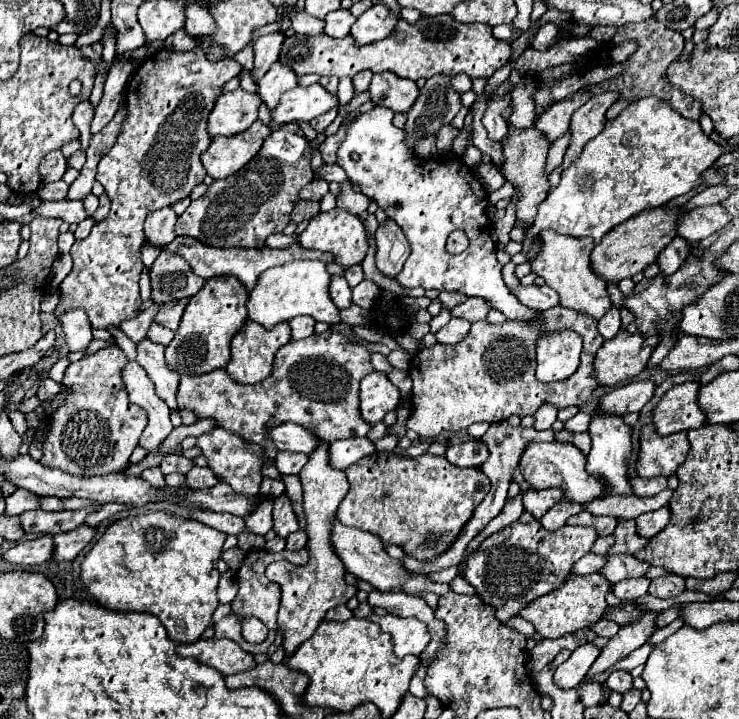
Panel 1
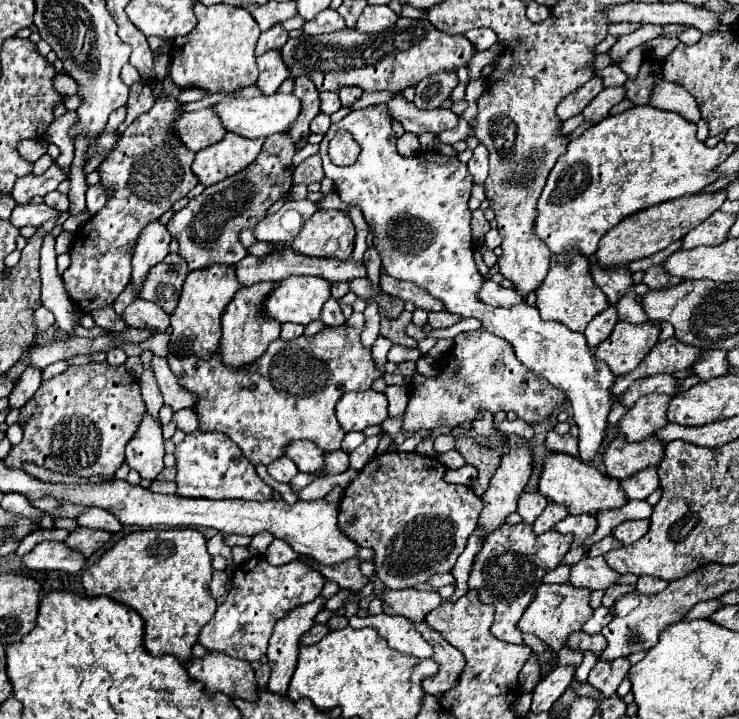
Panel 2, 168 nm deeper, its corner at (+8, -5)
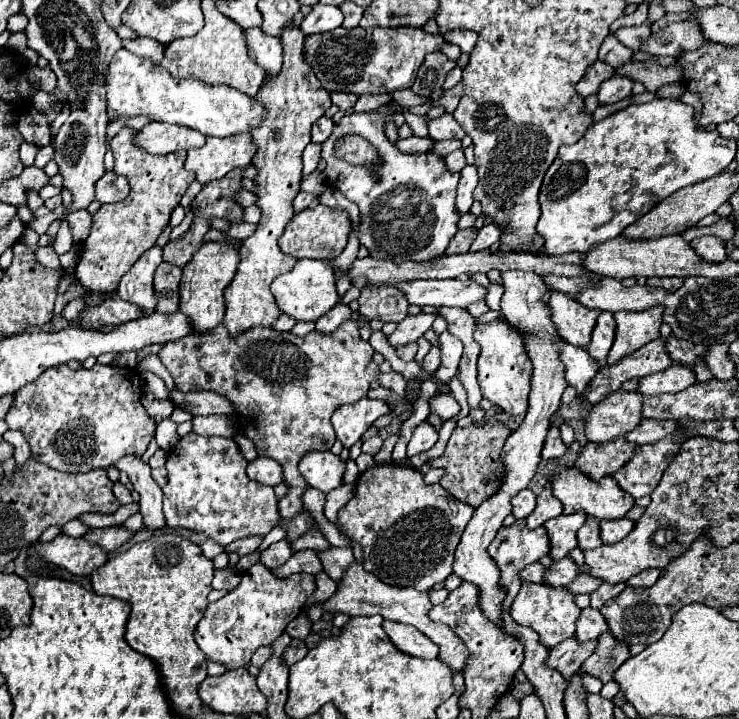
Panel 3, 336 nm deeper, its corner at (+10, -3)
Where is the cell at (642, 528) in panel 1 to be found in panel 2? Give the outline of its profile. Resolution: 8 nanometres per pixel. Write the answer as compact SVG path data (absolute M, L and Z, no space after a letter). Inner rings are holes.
M643 519L643 521L625 521L621 525L617 525L613 529L613 537L619 539L621 543L625 545L631 545L635 541L639 541L649 529L649 519Z

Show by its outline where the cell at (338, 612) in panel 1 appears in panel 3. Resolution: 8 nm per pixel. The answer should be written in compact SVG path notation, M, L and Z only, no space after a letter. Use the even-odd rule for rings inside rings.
M293 639L291 645L283 651L283 663L285 663L287 667L291 667L291 665L295 665L297 661L301 661L305 655L307 655L305 643L299 641L299 639Z

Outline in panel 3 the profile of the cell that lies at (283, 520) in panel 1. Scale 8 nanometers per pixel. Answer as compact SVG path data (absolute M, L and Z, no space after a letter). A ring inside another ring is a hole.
M247 537L245 541L233 541L233 545L227 545L227 547L225 547L225 553L237 553L239 557L249 555L249 553L257 551L261 539L263 539L263 537Z

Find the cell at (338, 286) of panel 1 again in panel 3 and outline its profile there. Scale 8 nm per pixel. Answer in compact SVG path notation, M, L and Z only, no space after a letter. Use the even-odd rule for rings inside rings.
M337 303L325 317L321 317L317 323L315 323L315 331L319 333L333 333L343 321L351 319L351 309L347 305L341 305Z

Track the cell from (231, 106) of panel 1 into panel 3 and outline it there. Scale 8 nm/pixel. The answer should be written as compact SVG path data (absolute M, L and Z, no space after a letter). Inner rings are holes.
M147 123L141 131L135 133L133 143L151 155L167 155L173 151L189 151L193 147L205 145L205 135L181 125Z

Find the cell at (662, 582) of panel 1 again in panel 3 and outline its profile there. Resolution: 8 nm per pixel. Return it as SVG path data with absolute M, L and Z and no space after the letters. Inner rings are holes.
M645 569L645 571L637 573L635 577L631 577L627 581L627 585L629 587L651 587L659 579L659 575L661 575L659 569Z

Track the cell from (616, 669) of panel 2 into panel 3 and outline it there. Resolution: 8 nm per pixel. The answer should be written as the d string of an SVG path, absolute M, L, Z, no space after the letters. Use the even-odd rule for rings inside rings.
M605 631L597 639L597 649L593 651L593 655L583 663L583 671L607 683L611 681L619 665L623 665L629 657L631 657L629 647L619 643L611 631Z

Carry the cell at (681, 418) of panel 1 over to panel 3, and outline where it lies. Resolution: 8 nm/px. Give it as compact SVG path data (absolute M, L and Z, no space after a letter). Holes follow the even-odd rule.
M623 389L609 393L593 405L585 417L585 437L595 443L605 443L629 433L641 421L641 393L627 393Z

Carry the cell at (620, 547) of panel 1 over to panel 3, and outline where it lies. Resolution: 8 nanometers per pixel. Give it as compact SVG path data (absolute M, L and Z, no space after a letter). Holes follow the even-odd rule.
M587 517L583 527L577 531L577 541L581 549L595 549L601 547L601 537L599 537L599 519Z

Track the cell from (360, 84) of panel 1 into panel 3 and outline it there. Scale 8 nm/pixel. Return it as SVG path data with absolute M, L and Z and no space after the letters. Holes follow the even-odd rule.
M331 93L331 101L341 111L347 111L347 109L351 109L357 103L357 95L353 95L353 93Z

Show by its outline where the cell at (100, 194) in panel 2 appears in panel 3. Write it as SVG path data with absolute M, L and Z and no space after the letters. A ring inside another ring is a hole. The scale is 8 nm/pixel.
M107 171L95 185L95 199L99 203L117 203L127 195L129 195L129 181L113 171Z

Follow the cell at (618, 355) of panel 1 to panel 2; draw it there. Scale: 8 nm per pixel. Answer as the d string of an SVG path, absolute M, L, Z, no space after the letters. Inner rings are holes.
M647 321L645 325L619 323L615 325L613 333L599 347L595 347L595 359L607 363L613 375L617 377L627 375L655 347L657 339L659 339L657 323L651 321Z

